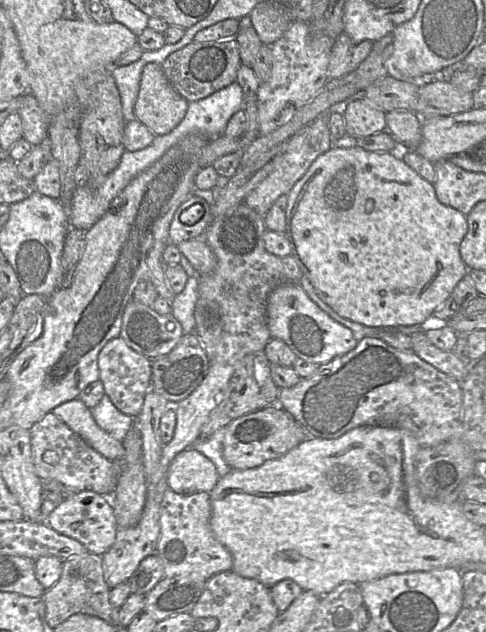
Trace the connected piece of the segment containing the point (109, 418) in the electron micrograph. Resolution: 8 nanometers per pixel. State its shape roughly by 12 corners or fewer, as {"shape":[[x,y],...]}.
{"shape":[[105,392],[91,413],[100,428],[121,442],[135,419]]}

